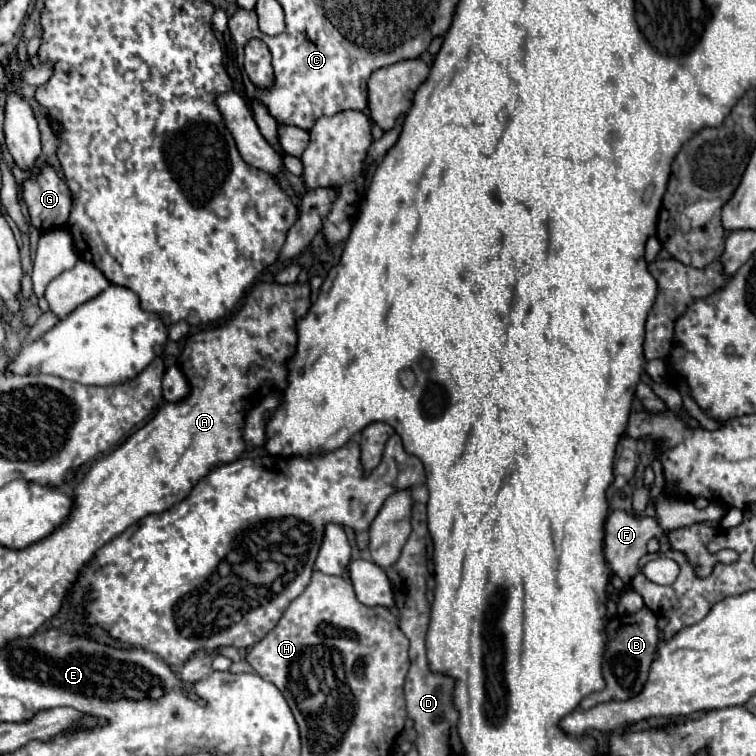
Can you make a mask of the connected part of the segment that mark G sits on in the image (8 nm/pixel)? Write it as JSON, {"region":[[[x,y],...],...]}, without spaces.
{"region":[[[44,164],[38,172],[22,180],[22,200],[28,206],[32,226],[40,232],[64,228],[74,204],[66,180],[50,164]]]}

